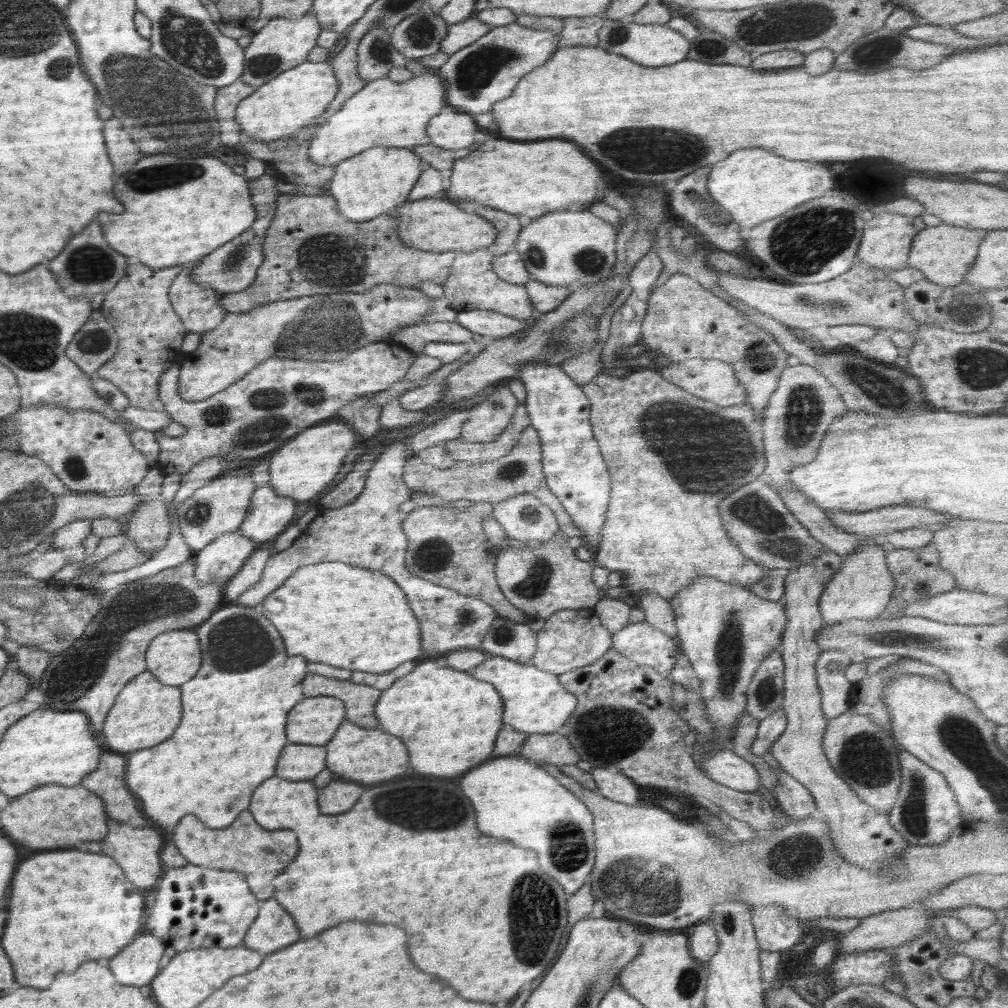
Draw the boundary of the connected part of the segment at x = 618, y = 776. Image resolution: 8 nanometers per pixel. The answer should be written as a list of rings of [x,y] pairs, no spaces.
[[[594,767],[590,770],[590,775],[596,781],[597,791],[602,796],[628,805],[635,805],[639,802],[638,785],[621,772]]]

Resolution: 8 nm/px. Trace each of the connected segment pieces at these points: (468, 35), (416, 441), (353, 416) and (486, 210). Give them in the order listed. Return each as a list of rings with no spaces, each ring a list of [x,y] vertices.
[[[473,15],[455,25],[450,25],[446,38],[440,42],[440,52],[454,54],[470,43],[476,42],[485,34],[488,34],[494,26],[486,24]]]
[[[455,410],[450,415],[422,429],[411,437],[410,448],[412,448],[413,455],[425,448],[445,444],[460,437],[462,424],[466,421],[466,417],[468,417],[467,410],[460,410],[460,412]]]
[[[362,395],[340,407],[337,415],[348,425],[354,427],[358,439],[368,439],[380,430],[381,406],[368,395]]]
[[[476,202],[464,203],[464,208],[467,212],[478,213],[478,215],[486,217],[496,227],[496,242],[490,244],[490,248],[494,251],[494,258],[496,255],[502,255],[502,253],[508,251],[508,248],[516,240],[523,228],[518,219],[519,215],[483,206]]]

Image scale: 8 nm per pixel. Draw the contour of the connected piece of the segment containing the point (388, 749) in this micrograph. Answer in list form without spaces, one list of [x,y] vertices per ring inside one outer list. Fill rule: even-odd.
[[[344,721],[334,740],[326,744],[326,766],[332,770],[332,774],[338,774],[346,780],[354,780],[362,786],[364,784],[378,784],[384,780],[390,780],[394,776],[404,774],[408,766],[408,750],[404,742],[392,734],[384,734],[380,729],[368,729],[350,721]]]

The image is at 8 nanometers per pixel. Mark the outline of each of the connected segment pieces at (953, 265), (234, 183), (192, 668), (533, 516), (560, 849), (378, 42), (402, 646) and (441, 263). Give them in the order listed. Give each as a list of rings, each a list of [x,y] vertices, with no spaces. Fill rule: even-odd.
[[[946,223],[922,229],[911,242],[907,267],[916,268],[924,273],[926,279],[934,284],[953,287],[964,280],[964,276],[973,268],[984,229],[968,229]]]
[[[156,154],[154,156],[148,155],[146,156],[146,158],[142,158],[142,160],[140,160],[140,162],[138,162],[138,164],[136,164],[136,166],[132,168],[132,170],[128,170],[126,174],[122,174],[122,176],[118,178],[118,196],[122,196],[122,198],[117,198],[117,200],[120,201],[122,205],[124,205],[124,208],[126,208],[126,210],[124,210],[124,214],[114,213],[114,214],[106,214],[106,216],[98,216],[98,222],[102,224],[102,232],[104,232],[104,236],[106,236],[106,240],[108,240],[107,243],[115,251],[118,251],[120,255],[128,258],[129,261],[136,262],[134,258],[138,258],[137,263],[146,264],[149,268],[152,268],[152,269],[162,269],[162,268],[168,268],[168,267],[177,266],[177,265],[187,266],[189,264],[196,264],[196,262],[202,261],[207,255],[210,255],[210,252],[212,252],[214,249],[222,246],[222,244],[226,244],[226,242],[230,242],[230,240],[232,240],[233,238],[236,238],[236,236],[238,236],[239,234],[242,234],[245,230],[248,230],[248,228],[252,226],[252,223],[256,220],[256,209],[252,207],[252,203],[250,202],[251,194],[252,194],[252,191],[249,189],[249,184],[248,182],[246,182],[246,179],[244,178],[244,176],[234,173],[234,171],[232,171],[232,167],[226,166],[226,164],[218,160],[218,158],[213,158],[211,156],[210,158],[180,158],[180,156],[176,156],[176,158],[174,158],[174,156],[168,156],[168,154]],[[166,166],[168,166],[168,168],[170,168],[170,166],[174,166],[174,168],[172,168],[172,172],[170,172],[170,174],[172,174],[172,176],[170,176],[170,178],[172,178],[172,182],[168,182],[168,186],[164,186],[164,184],[160,186],[160,178],[162,178],[162,174],[160,174],[160,170],[162,170],[162,168],[166,168]]]
[[[194,628],[174,630],[158,636],[145,654],[147,671],[162,684],[182,686],[202,665],[199,639]]]
[[[530,493],[514,495],[492,507],[492,517],[509,538],[542,542],[559,531],[552,510]]]
[[[520,755],[496,758],[468,772],[460,784],[476,808],[482,834],[508,838],[520,848],[538,852],[540,868],[558,880],[566,894],[574,894],[586,882],[596,854],[594,815],[538,763]]]
[[[372,27],[359,42],[358,75],[366,79],[366,83],[388,76],[394,67],[404,67],[408,58],[400,54],[392,46],[392,28]]]
[[[342,562],[304,566],[294,570],[284,584],[262,601],[259,608],[284,638],[288,656],[304,654],[312,662],[324,662],[335,668],[381,674],[394,671],[422,654],[421,627],[408,606],[406,595],[392,578],[378,571]]]
[[[283,194],[276,200],[275,215],[266,229],[263,254],[264,261],[256,270],[256,278],[248,288],[241,292],[222,293],[218,298],[219,306],[224,307],[226,312],[249,312],[262,304],[303,296],[362,293],[378,284],[417,288],[421,282],[429,280],[442,286],[455,260],[456,251],[427,253],[406,245],[398,235],[398,216],[395,210],[370,220],[354,222],[338,213],[338,203],[332,196]]]

